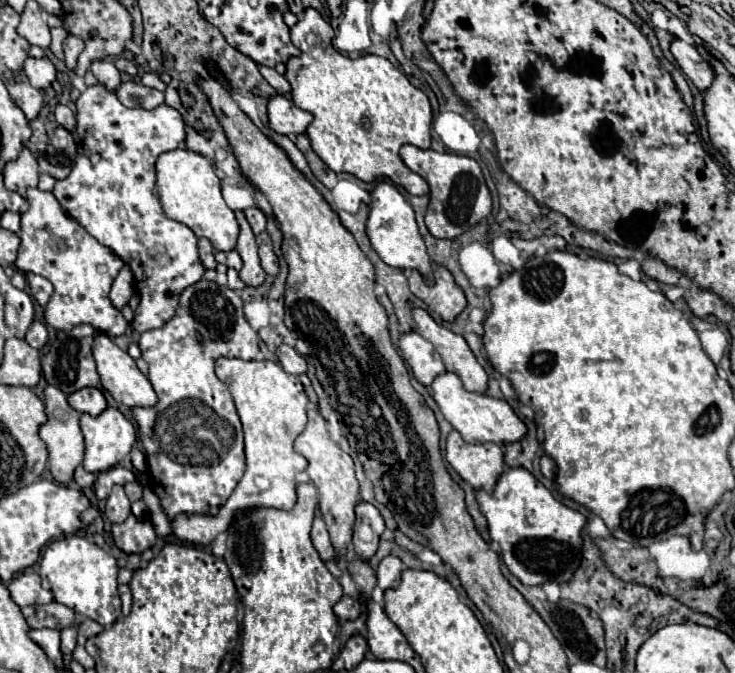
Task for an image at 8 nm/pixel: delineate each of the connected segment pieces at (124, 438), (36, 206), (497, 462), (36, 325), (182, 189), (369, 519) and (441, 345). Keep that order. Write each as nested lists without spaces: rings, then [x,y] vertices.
[[[113,407],[97,417],[81,415],[81,431],[85,437],[83,467],[95,475],[121,463],[137,439],[133,425]]]
[[[27,189],[29,211],[21,215],[21,247],[15,261],[19,271],[31,271],[47,277],[55,291],[45,305],[45,323],[57,331],[71,331],[77,325],[91,325],[109,337],[119,337],[127,321],[109,299],[109,289],[123,261],[105,245],[99,245],[73,217],[65,217],[63,207],[51,191]]]
[[[453,429],[447,435],[445,459],[449,465],[475,489],[493,491],[499,475],[503,473],[503,449],[497,443],[465,443],[463,437]]]
[[[33,321],[33,325],[31,325],[31,327],[29,327],[29,331],[27,331],[25,341],[27,341],[31,347],[35,347],[37,351],[41,351],[41,349],[43,349],[43,345],[47,343],[47,339],[49,339],[49,333],[47,333],[45,323]]]
[[[173,149],[157,159],[157,189],[163,211],[169,219],[185,223],[197,237],[211,241],[217,251],[233,251],[237,245],[239,225],[235,213],[225,205],[221,181],[209,159],[189,149]]]
[[[359,503],[355,513],[357,513],[357,521],[353,529],[355,555],[361,561],[369,561],[379,547],[379,539],[381,533],[385,531],[385,523],[379,511],[371,503]]]
[[[415,309],[411,315],[413,315],[413,321],[415,321],[417,333],[421,337],[425,337],[429,343],[433,343],[435,351],[443,357],[445,369],[455,373],[463,381],[463,387],[467,391],[485,393],[487,373],[477,363],[467,341],[461,335],[455,335],[453,331],[435,323],[433,317],[425,309]]]

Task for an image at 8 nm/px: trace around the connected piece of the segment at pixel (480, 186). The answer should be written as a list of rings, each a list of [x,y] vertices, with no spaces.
[[[403,145],[401,159],[411,171],[419,173],[429,183],[431,191],[425,225],[431,235],[439,239],[453,239],[491,213],[491,195],[485,185],[481,167],[475,159],[457,153],[437,153],[433,149],[419,149],[415,145]]]

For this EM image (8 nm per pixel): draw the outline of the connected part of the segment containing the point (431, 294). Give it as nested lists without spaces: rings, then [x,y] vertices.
[[[435,267],[433,271],[435,275],[435,283],[433,285],[425,285],[423,277],[419,275],[419,271],[411,269],[409,273],[409,289],[433,311],[437,313],[443,321],[453,321],[467,305],[465,295],[461,291],[461,287],[455,283],[453,275],[445,269],[445,267]]]

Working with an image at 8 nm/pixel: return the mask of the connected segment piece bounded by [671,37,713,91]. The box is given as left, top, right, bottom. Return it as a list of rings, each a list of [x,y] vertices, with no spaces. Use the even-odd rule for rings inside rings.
[[[681,39],[671,41],[671,53],[677,61],[677,65],[683,69],[683,73],[693,81],[693,85],[699,91],[705,91],[713,83],[713,69],[711,65],[697,53],[693,45],[687,45]]]

